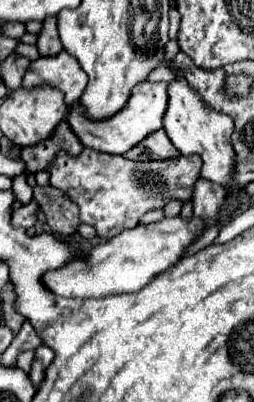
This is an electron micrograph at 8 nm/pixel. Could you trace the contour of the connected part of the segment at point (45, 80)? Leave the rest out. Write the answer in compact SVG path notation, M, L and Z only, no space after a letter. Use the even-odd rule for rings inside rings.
M62 50L58 56L38 58L30 64L24 74L22 88L32 90L38 86L58 88L64 94L64 102L72 106L86 88L86 72L68 52Z

